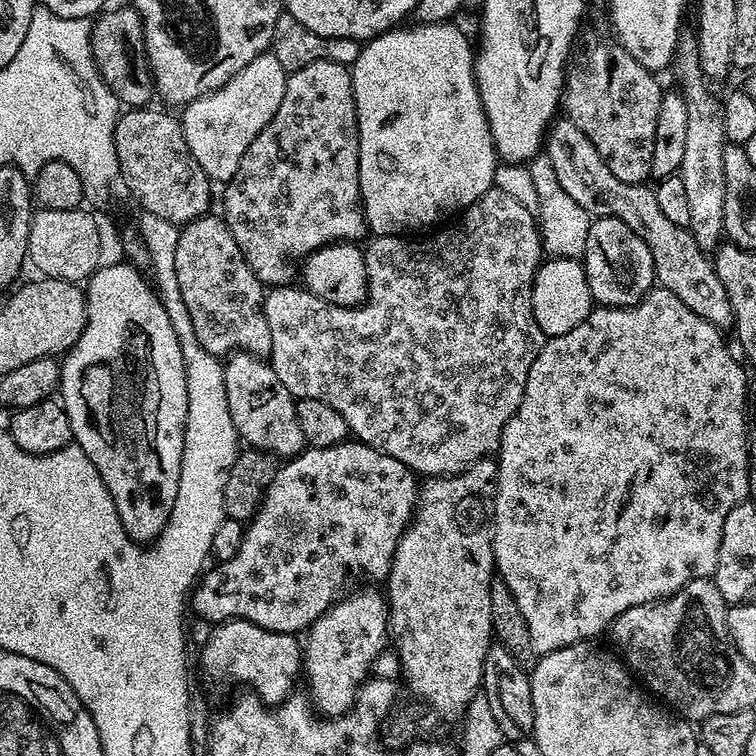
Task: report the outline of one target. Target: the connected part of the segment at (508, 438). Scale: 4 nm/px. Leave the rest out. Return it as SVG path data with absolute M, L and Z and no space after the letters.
M653 286L649 292L642 297L640 303L633 308L606 308L603 306L593 307L589 314L574 330L566 330L566 334L545 339L540 346L538 358L534 358L534 366L530 366L530 374L526 378L526 390L522 394L522 402L518 410L506 422L506 426L500 435L500 446L498 449L498 463L496 465L496 501L494 502L494 514L492 515L492 553L494 554L494 568L499 579L510 586L510 594L518 601L518 607L522 609L522 614L526 618L526 626L530 626L530 642L533 653L537 657L550 654L554 650L562 650L571 644L582 644L591 641L591 636L596 636L599 632L607 633L612 627L612 623L630 606L642 606L643 604L654 604L664 600L667 596L674 595L682 586L686 586L695 580L707 580L715 577L718 566L718 546L722 542L722 526L726 522L726 514L734 510L734 506L745 503L749 499L748 494L748 418L746 415L746 405L748 402L748 386L750 377L744 373L745 365L738 359L737 353L728 349L728 344L724 341L725 333L719 328L715 328L706 318L694 314L690 306L685 306L682 301L670 294L670 290L659 286Z

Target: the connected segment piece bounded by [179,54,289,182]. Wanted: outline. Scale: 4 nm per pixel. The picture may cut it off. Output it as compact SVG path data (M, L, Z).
M265 54L254 58L250 66L242 66L226 86L183 105L184 116L179 117L179 122L186 134L186 146L190 146L190 154L194 154L198 166L206 170L209 180L227 182L234 178L246 150L250 150L250 142L254 142L254 138L266 130L270 118L278 114L288 78L282 62Z

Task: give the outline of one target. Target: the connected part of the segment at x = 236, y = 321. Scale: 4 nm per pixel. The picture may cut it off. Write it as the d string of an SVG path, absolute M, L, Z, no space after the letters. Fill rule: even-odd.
M205 214L180 228L178 251L174 257L174 270L178 270L178 290L182 290L182 302L190 310L190 322L194 322L194 334L206 351L224 358L233 352L248 352L251 356L270 357L270 326L266 326L264 313L265 285L250 270L234 234L219 215Z

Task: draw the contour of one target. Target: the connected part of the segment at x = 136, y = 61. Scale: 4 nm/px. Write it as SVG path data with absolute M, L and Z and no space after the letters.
M135 8L104 10L92 24L92 57L101 78L125 109L146 108L153 103L154 85L148 55L144 49L144 27Z

